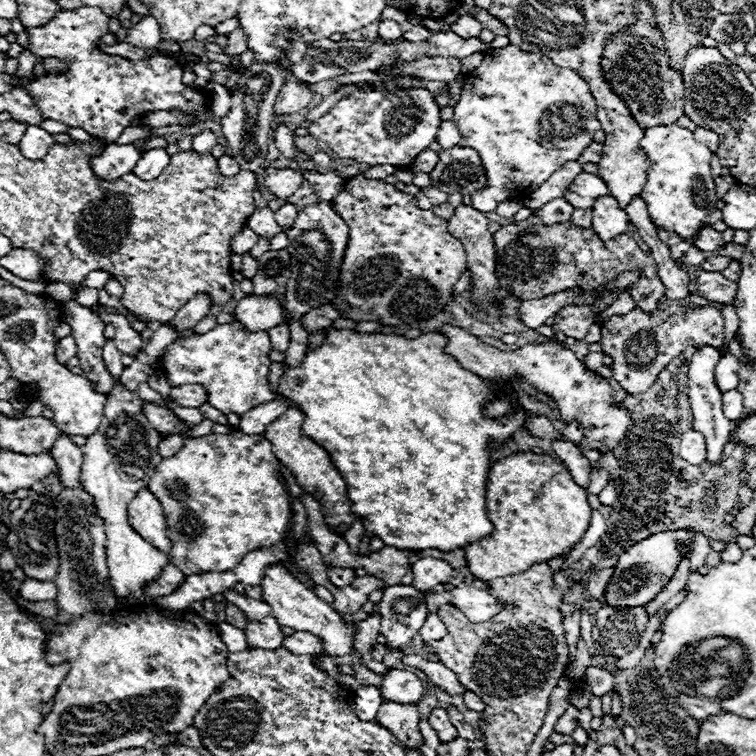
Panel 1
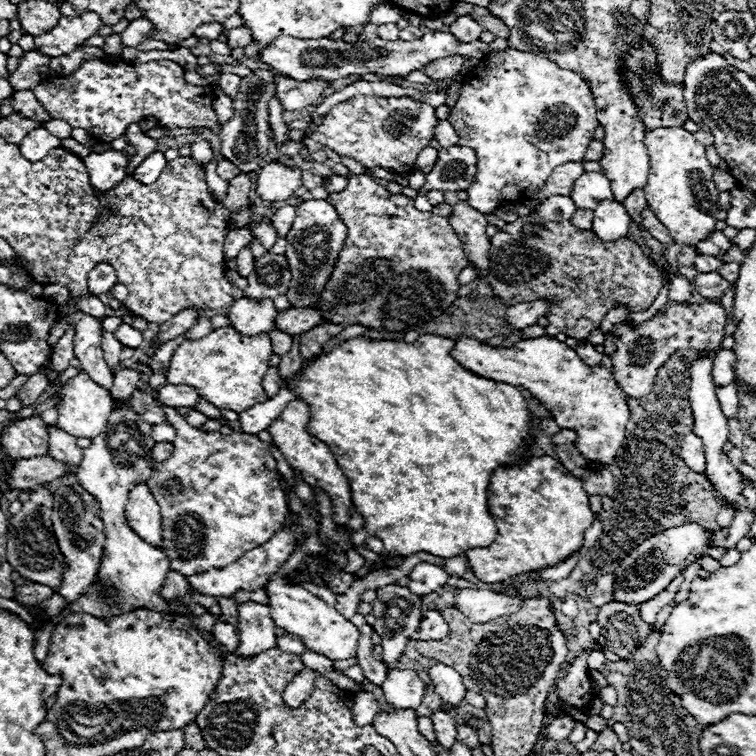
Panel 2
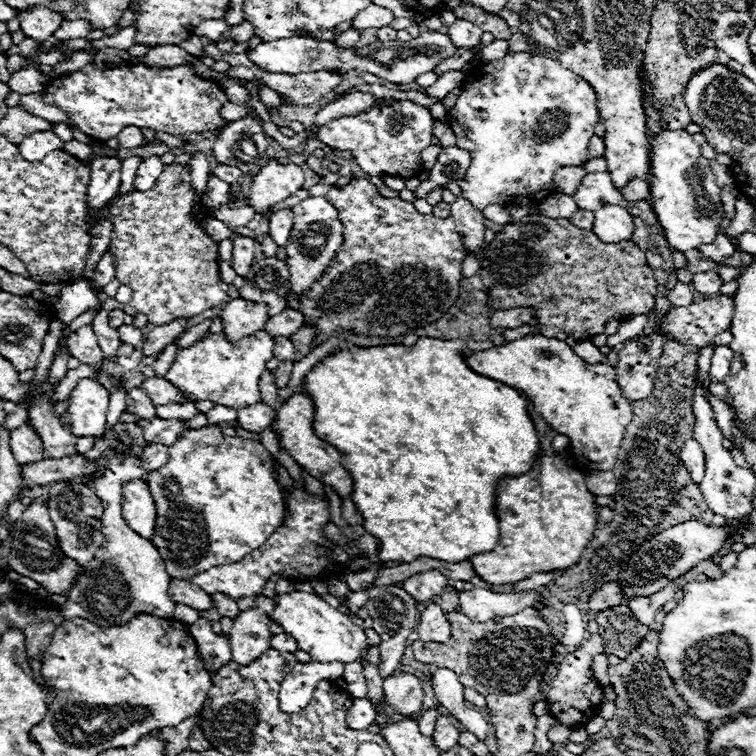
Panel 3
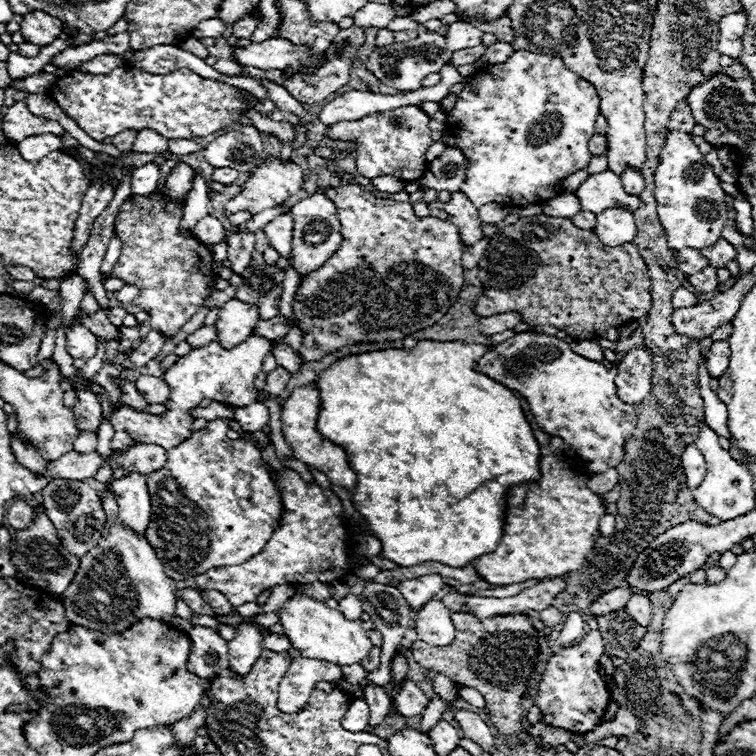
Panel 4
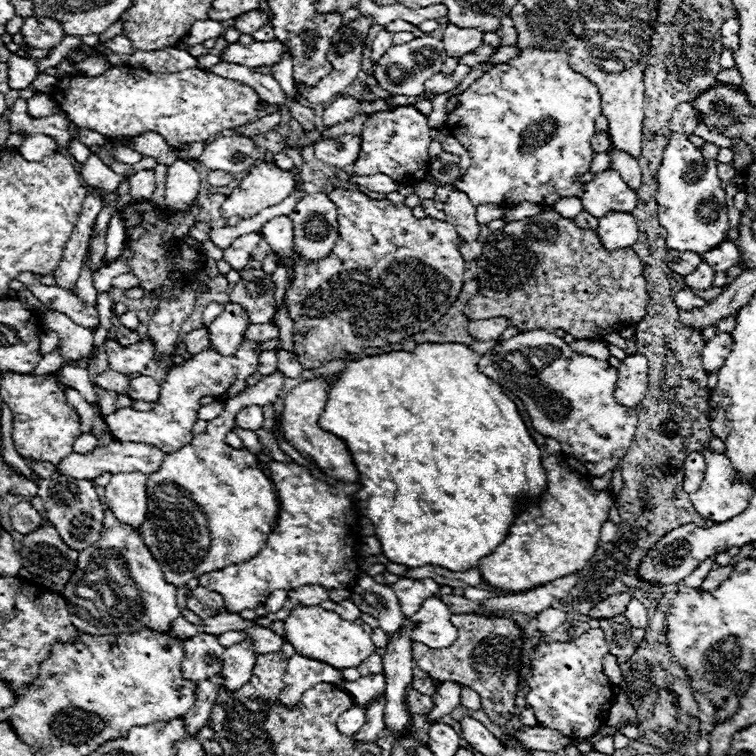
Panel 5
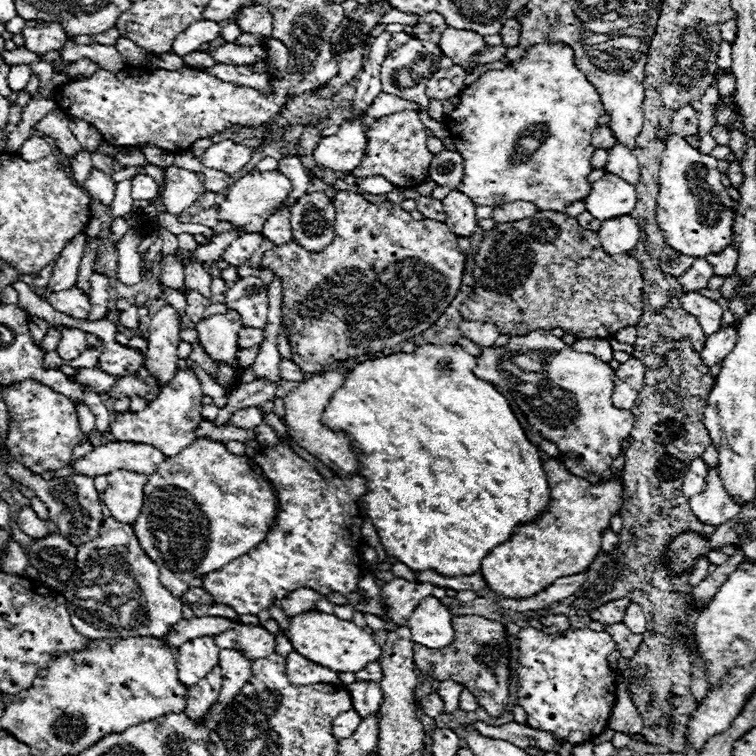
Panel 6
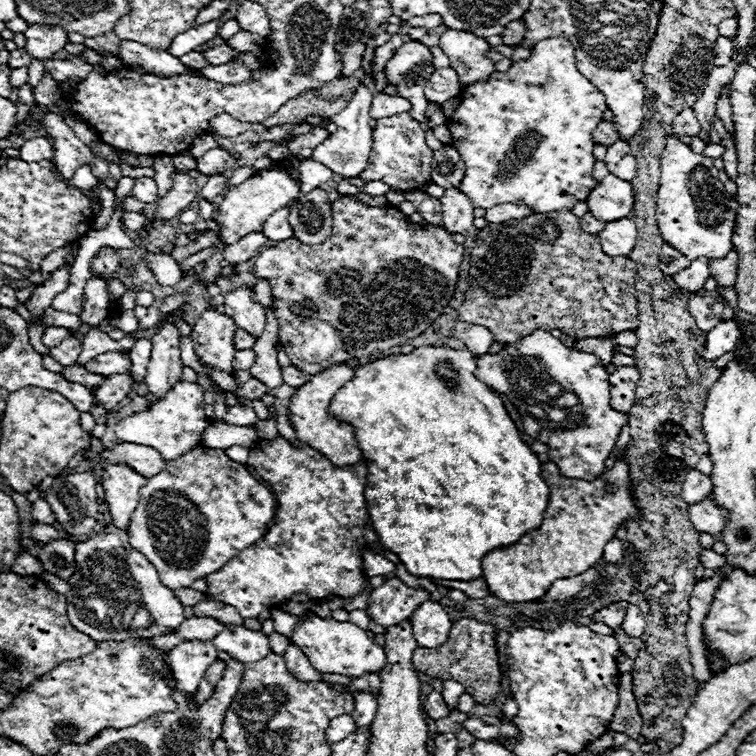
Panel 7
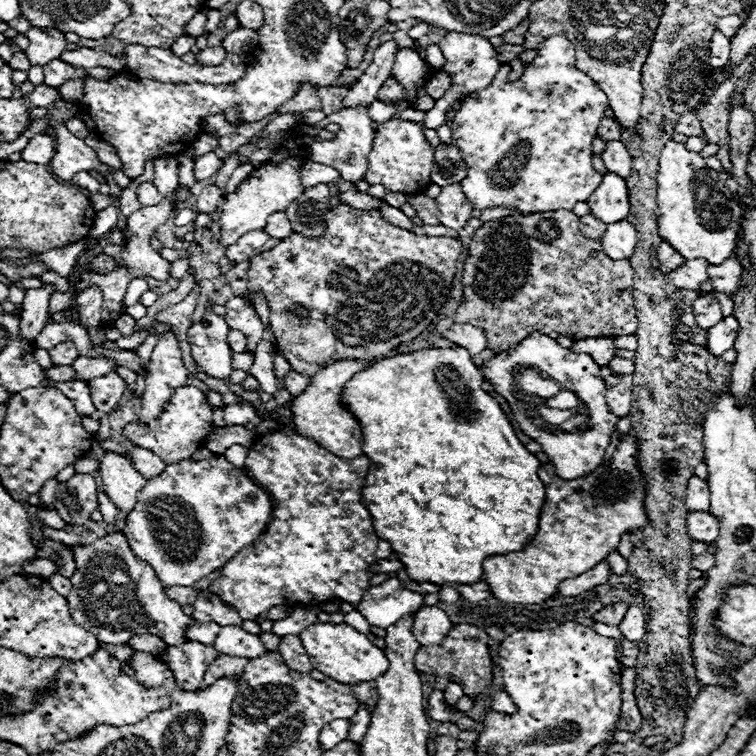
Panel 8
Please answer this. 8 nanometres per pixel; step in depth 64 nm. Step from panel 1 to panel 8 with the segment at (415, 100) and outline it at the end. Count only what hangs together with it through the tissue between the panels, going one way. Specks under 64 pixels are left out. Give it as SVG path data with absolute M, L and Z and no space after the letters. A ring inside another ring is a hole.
M388 120L380 124L374 132L374 146L368 156L368 184L382 184L390 192L398 194L418 194L430 184L430 172L434 164L434 146L428 144L424 136L424 126L406 120Z

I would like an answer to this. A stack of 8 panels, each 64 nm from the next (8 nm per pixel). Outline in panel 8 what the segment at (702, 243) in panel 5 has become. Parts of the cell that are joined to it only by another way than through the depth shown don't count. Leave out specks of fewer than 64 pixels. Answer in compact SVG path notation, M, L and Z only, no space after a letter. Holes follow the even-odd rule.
M668 140L660 154L656 184L658 232L680 256L686 260L706 258L708 264L722 264L734 254L742 222L738 196L718 180L718 172L708 168L700 154L686 150L684 144Z

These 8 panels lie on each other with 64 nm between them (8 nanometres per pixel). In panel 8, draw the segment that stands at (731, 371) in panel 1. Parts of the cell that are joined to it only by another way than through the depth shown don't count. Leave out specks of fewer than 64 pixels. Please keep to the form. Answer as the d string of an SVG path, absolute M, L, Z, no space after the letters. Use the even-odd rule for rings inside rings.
M726 316L714 328L708 330L708 352L714 356L722 356L726 350L734 348L738 336L738 320L734 316Z

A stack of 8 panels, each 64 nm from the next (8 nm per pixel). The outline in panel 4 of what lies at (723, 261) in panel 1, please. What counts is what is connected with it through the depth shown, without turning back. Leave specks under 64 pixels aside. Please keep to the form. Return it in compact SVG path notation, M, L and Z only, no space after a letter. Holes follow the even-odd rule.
M684 248L682 252L674 252L674 258L676 258L676 266L684 274L696 274L704 266L708 266L708 260L694 248Z

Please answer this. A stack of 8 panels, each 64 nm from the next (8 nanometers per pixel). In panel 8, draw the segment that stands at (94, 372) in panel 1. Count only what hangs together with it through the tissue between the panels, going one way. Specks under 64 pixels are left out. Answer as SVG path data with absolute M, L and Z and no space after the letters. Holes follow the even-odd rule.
M72 342L58 344L52 350L48 350L48 354L50 354L50 360L52 360L54 366L70 366L80 356L78 350L76 350L76 346Z

